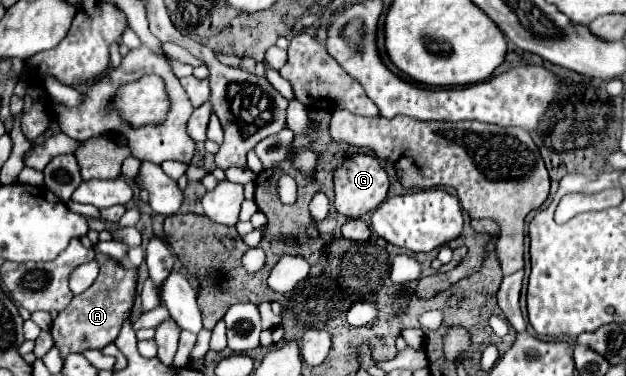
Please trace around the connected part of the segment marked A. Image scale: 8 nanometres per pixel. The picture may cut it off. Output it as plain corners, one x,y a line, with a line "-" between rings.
97,252
97,260
101,264
101,272
99,272
97,280
83,294
75,296
71,300
71,304
63,312
59,312
59,316
53,320
51,336
55,340
55,346
61,352
63,360
73,352
85,352
91,348
105,348
107,344
115,342
115,338
121,330
121,324
133,306
135,272
125,270
119,264
113,264
101,252

